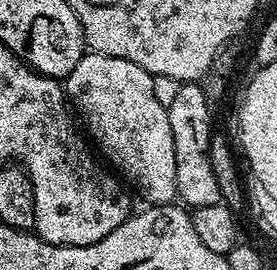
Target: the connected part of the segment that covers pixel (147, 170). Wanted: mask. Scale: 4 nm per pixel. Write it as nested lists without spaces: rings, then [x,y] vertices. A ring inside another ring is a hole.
[[[87,52],[84,53],[81,60],[77,60],[77,68],[73,68],[73,72],[69,72],[69,76],[65,80],[65,93],[68,103],[74,107],[77,114],[77,109],[79,109],[78,117],[81,122],[81,117],[83,117],[82,125],[85,130],[85,125],[87,125],[86,133],[89,135],[90,141],[97,147],[98,153],[128,183],[131,181],[139,189],[140,196],[145,200],[144,203],[165,206],[176,201],[177,152],[173,152],[173,128],[169,128],[167,108],[157,101],[157,95],[153,93],[153,75],[129,60]]]

